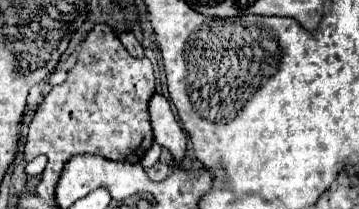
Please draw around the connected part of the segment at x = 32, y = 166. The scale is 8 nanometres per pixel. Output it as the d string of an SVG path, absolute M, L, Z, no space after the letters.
M37 156L37 158L33 158L31 162L27 162L25 172L27 172L29 176L39 176L39 174L45 170L45 164L47 164L47 158L45 158L45 156Z

